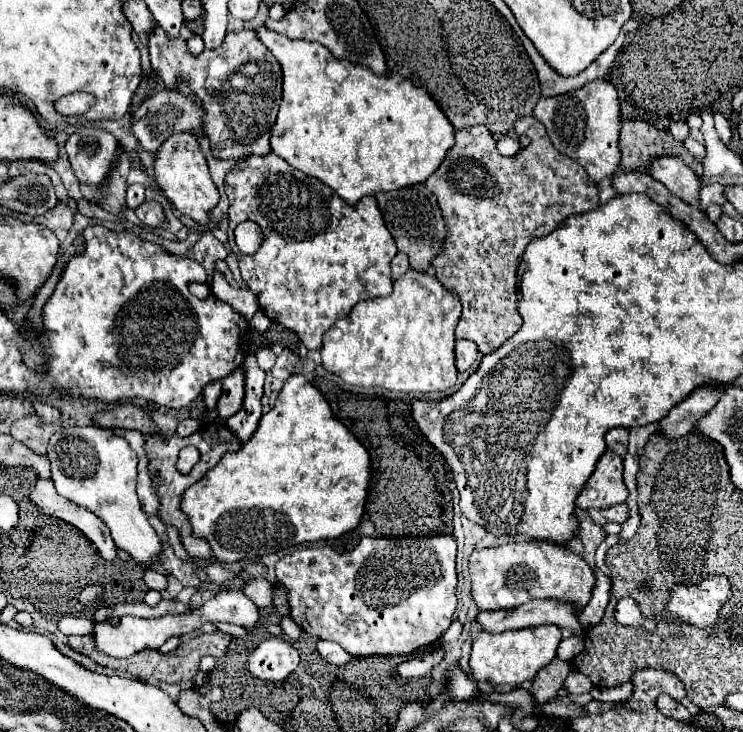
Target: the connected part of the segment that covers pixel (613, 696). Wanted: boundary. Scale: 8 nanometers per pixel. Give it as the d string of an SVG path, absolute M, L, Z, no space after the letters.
M625 683L621 687L613 687L613 689L591 689L591 695L597 699L597 701L625 701L629 695L631 695L633 687L631 683Z

